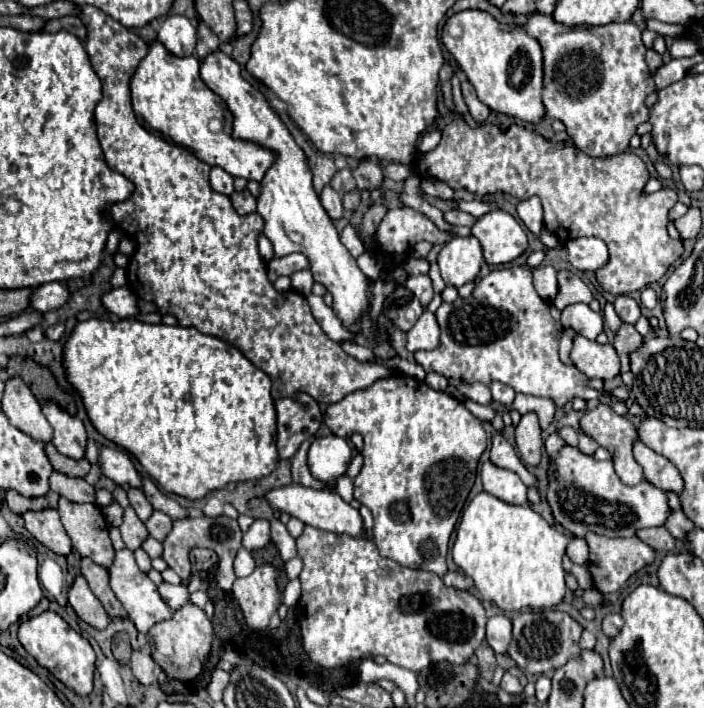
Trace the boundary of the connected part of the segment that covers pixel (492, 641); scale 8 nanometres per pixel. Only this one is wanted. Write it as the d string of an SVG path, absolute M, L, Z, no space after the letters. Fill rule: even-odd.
M495 615L487 621L487 641L495 653L507 655L511 643L511 621L505 615Z

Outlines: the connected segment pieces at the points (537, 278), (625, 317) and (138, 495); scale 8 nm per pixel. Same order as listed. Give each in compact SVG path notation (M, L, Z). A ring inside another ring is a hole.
M539 265L533 269L533 285L543 301L553 301L557 293L557 271L551 265Z
M619 295L615 297L613 301L613 307L615 307L615 313L619 315L619 319L623 323L631 323L635 325L635 321L641 317L641 309L639 309L639 303L627 295Z
M129 489L127 495L129 495L131 507L133 507L135 513L139 515L139 519L141 519L141 521L147 521L147 517L151 517L151 513L153 513L153 507L151 507L151 503L145 499L145 495L143 495L139 489Z

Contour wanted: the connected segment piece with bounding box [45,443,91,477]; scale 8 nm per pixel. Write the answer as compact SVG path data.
M51 443L45 445L45 453L47 453L53 469L59 471L59 473L65 473L65 475L69 475L69 477L85 477L85 475L89 473L89 469L91 469L91 465L89 465L87 459L75 461L75 459L63 457L63 455L55 449L55 445L51 445Z

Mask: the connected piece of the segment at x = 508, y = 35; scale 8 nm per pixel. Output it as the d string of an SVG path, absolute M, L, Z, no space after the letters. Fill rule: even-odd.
M467 9L447 19L441 41L447 47L447 51L455 57L459 67L465 71L481 103L485 103L495 113L505 113L523 123L537 125L545 115L541 101L543 89L541 45L533 37L529 37L521 27L505 25L505 31L501 31L503 27L499 25L501 23L495 21L489 13Z

